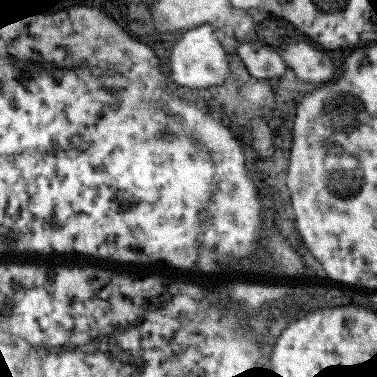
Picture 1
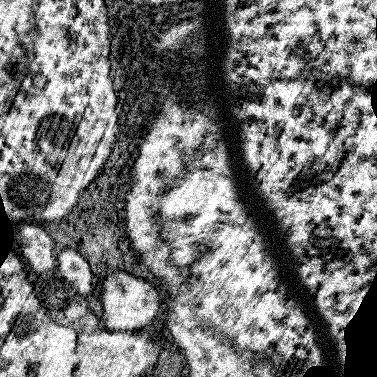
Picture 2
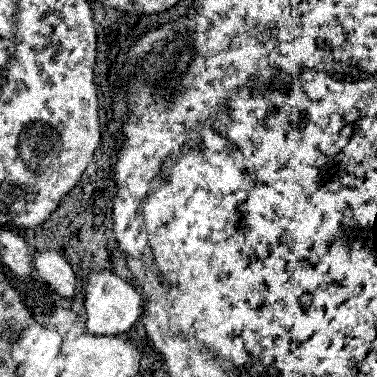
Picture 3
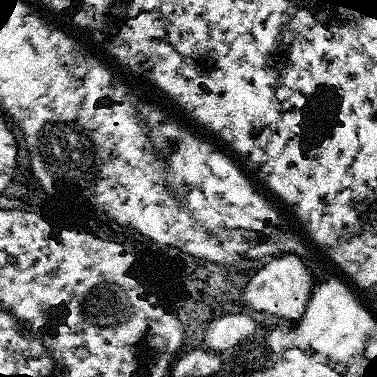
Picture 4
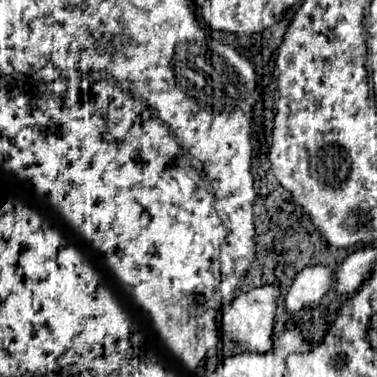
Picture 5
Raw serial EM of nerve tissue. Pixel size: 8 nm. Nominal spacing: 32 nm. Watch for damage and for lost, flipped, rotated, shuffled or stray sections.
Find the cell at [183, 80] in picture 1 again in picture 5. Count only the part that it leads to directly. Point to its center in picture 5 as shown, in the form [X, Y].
[247, 321]

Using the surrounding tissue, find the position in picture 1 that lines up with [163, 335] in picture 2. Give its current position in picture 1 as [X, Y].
[158, 44]

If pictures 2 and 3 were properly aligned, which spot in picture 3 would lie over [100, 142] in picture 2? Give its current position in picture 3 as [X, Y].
[82, 148]

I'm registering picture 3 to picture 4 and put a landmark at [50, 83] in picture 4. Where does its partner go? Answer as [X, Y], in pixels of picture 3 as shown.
[227, 17]

